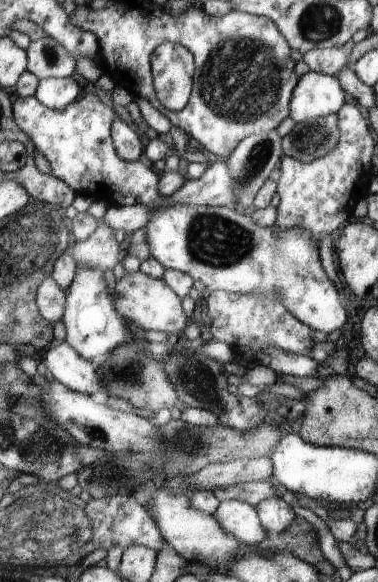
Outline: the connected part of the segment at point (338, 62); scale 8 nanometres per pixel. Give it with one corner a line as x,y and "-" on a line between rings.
349,40
347,44
339,47
327,49
309,50
303,56
303,62
307,64
310,71
337,76
343,68
349,68
349,54
353,50
353,42

